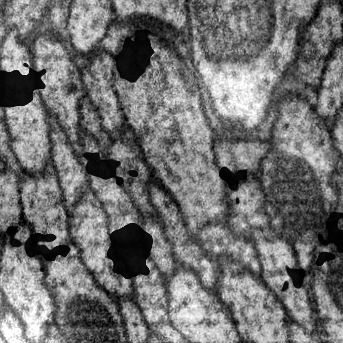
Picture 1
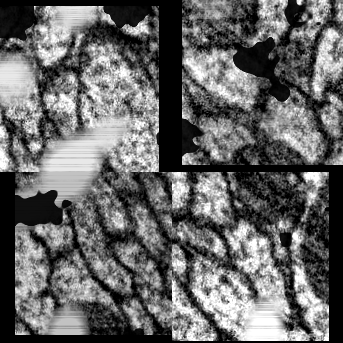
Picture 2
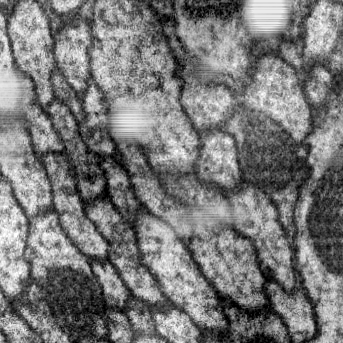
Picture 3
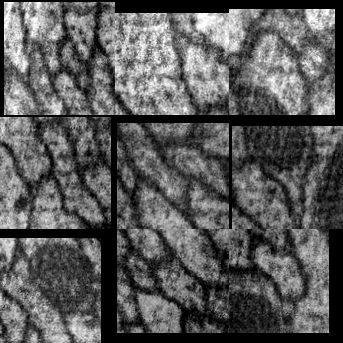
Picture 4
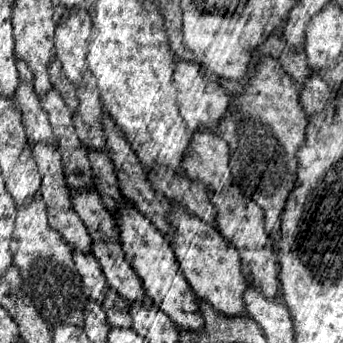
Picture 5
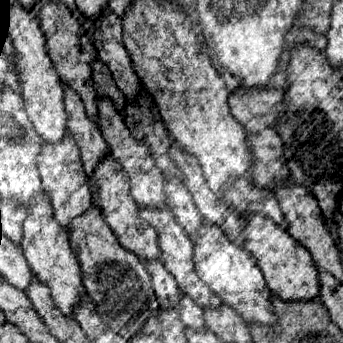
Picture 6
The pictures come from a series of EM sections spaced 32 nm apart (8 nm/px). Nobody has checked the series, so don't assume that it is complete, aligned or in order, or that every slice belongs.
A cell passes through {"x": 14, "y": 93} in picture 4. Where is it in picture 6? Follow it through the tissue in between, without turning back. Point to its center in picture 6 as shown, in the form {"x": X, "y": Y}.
{"x": 63, "y": 174}

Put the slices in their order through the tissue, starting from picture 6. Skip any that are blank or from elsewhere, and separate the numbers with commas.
6, 1, 2, 3, 5, 4

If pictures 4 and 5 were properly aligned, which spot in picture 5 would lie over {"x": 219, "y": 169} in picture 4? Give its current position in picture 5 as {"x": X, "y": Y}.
{"x": 200, "y": 190}

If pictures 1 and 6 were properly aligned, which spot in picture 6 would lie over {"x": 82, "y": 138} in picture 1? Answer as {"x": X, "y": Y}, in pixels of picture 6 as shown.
{"x": 94, "y": 98}

